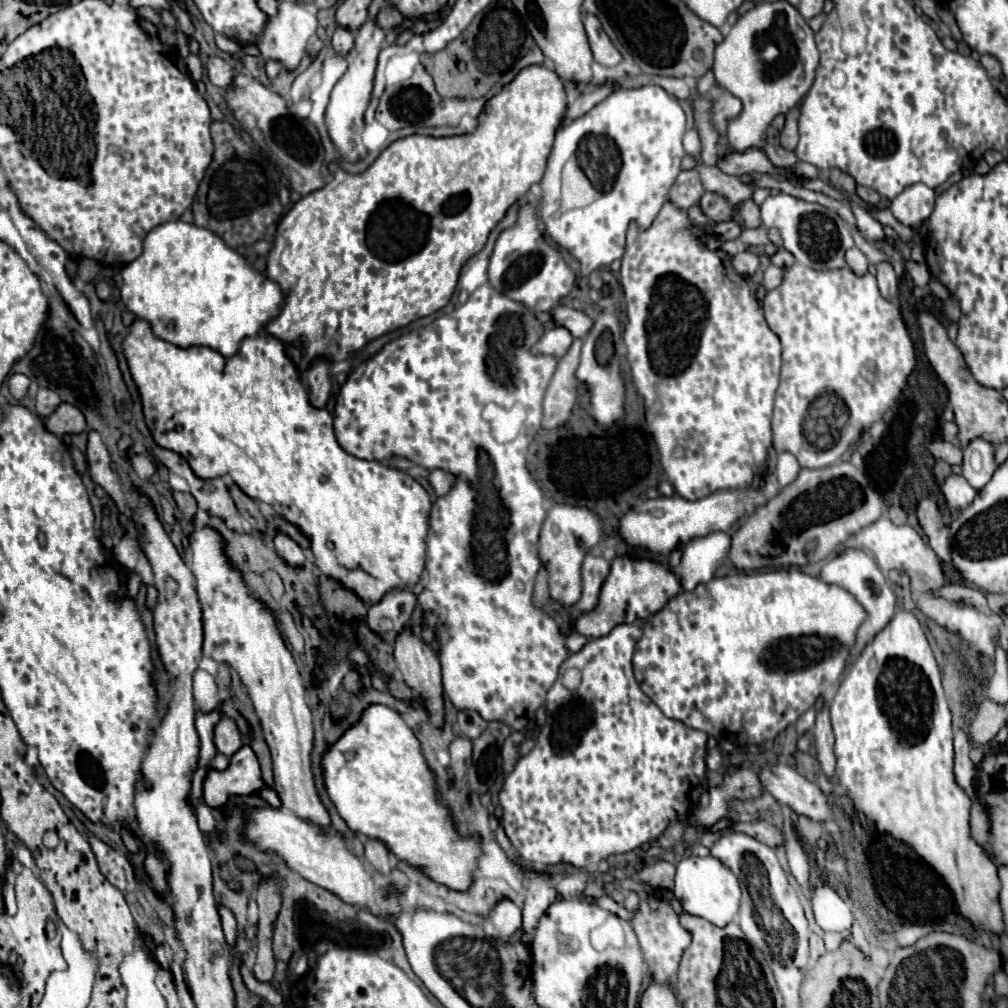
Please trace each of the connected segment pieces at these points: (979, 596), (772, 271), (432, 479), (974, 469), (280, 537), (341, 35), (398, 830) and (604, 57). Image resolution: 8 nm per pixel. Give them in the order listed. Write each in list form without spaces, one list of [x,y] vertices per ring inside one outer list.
[[[947,584],[945,588],[941,588],[941,596],[945,596],[947,600],[957,600],[957,602],[973,604],[973,606],[987,606],[985,592],[975,586],[971,588],[965,584]]]
[[[771,264],[771,266],[765,270],[765,274],[763,274],[763,286],[765,286],[765,290],[777,288],[777,284],[781,284],[781,276],[783,276],[783,268]]]
[[[431,470],[431,474],[429,474],[427,480],[433,486],[433,490],[435,490],[437,496],[445,496],[453,488],[453,484],[455,484],[455,478],[449,476],[443,470]]]
[[[977,438],[963,450],[963,476],[975,488],[981,490],[995,472],[995,446]]]
[[[277,532],[275,534],[275,550],[277,554],[289,564],[289,566],[303,566],[305,562],[305,556],[303,556],[303,550],[299,548],[299,544],[295,540],[291,540],[287,534],[283,532]]]
[[[337,28],[333,38],[331,38],[331,48],[337,52],[337,54],[347,54],[353,50],[353,44],[355,44],[355,38],[353,38],[353,32],[345,30],[345,28]]]
[[[367,706],[359,720],[325,750],[321,770],[331,802],[355,834],[383,842],[391,854],[435,882],[455,890],[469,888],[481,842],[455,832],[449,808],[437,800],[435,778],[425,764],[419,740],[393,708]]]
[[[585,14],[583,24],[585,24],[585,34],[587,34],[587,40],[589,40],[595,62],[599,62],[599,64],[603,64],[607,68],[617,66],[621,62],[621,54],[613,46],[613,42],[609,40],[609,36],[603,32],[599,20],[595,16],[591,16],[591,14]]]

